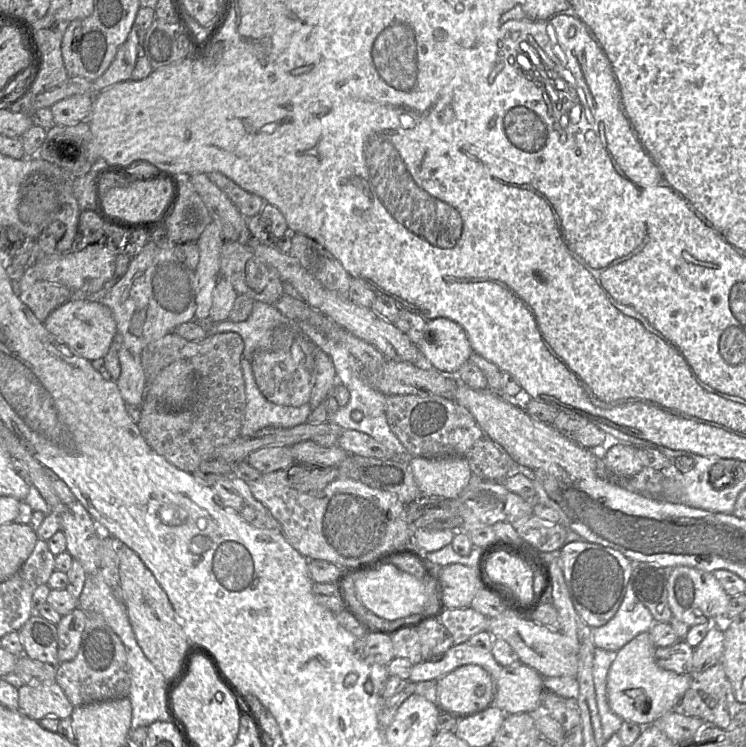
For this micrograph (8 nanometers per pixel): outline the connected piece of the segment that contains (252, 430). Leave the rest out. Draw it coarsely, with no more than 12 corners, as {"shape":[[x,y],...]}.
{"shape":[[248,356],[241,360],[246,407],[241,437],[307,423],[309,404],[280,406],[259,390]]}

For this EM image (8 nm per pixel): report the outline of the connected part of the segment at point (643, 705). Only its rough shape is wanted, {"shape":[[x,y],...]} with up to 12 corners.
{"shape":[[650,629],[615,654],[607,698],[624,722],[676,709],[691,675],[660,667]]}

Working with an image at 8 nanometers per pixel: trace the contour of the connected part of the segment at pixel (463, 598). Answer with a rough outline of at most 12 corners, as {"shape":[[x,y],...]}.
{"shape":[[442,567],[446,608],[470,607],[480,588],[474,567]]}

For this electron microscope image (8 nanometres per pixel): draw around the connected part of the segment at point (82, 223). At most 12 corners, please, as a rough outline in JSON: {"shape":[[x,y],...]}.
{"shape":[[82,210],[71,251],[127,247],[133,231]]}

